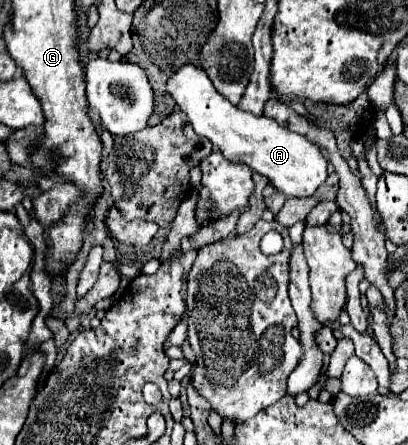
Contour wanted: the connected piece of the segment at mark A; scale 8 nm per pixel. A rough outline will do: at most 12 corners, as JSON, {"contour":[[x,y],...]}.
{"contour":[[187,64],[167,92],[227,160],[287,198],[327,180],[321,150]]}

